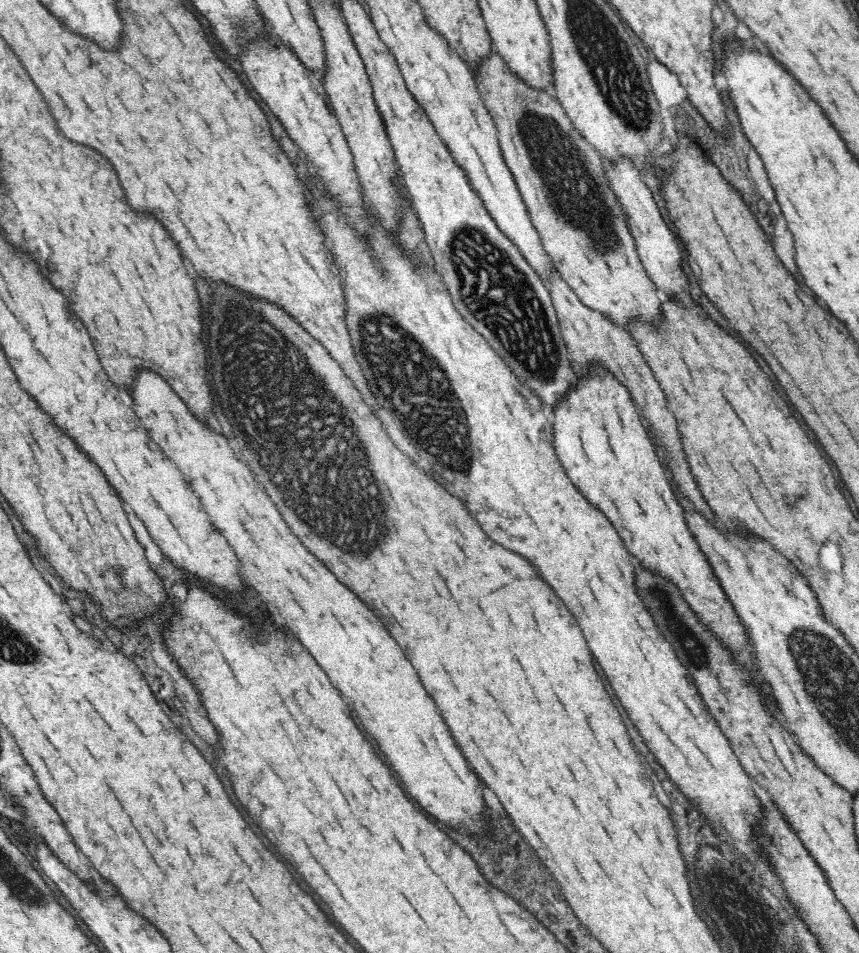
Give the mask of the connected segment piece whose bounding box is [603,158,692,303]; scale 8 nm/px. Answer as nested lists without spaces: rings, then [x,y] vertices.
[[[618,158],[616,162],[607,162],[604,159],[603,164],[606,169],[606,177],[608,177],[608,185],[612,187],[612,191],[618,197],[618,203],[624,209],[626,223],[630,227],[630,233],[638,249],[638,256],[647,275],[664,298],[680,300],[680,303],[688,302],[692,296],[688,276],[682,269],[682,247],[680,248],[680,244],[676,241],[677,238],[662,219],[662,214],[654,202],[650,189],[644,183],[640,170],[634,167],[627,158]]]

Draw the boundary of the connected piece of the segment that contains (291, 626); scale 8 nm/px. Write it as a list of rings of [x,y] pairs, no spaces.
[[[140,372],[134,384],[136,386],[132,398],[136,414],[150,432],[152,440],[164,450],[164,454],[172,462],[176,462],[182,476],[192,486],[194,494],[200,498],[210,522],[234,548],[242,564],[244,576],[248,578],[248,582],[252,582],[254,590],[268,602],[272,610],[280,614],[284,626],[314,656],[314,660],[330,676],[332,684],[342,692],[342,696],[352,700],[352,710],[356,712],[358,720],[368,730],[368,734],[378,742],[382,754],[390,762],[400,782],[406,786],[408,794],[430,816],[434,816],[438,822],[450,828],[462,826],[468,816],[476,818],[478,830],[484,828],[484,822],[478,820],[484,812],[484,792],[478,786],[478,778],[468,768],[468,762],[456,746],[444,718],[436,708],[436,702],[428,696],[416,670],[404,658],[404,652],[398,648],[398,644],[388,636],[382,622],[346,586],[342,586],[334,578],[334,574],[330,574],[330,570],[316,556],[312,556],[294,534],[290,534],[290,528],[280,518],[276,506],[258,488],[250,470],[238,462],[234,452],[230,452],[230,444],[224,436],[204,428],[184,406],[184,402],[170,390],[170,386],[162,378],[158,378],[158,374]]]

